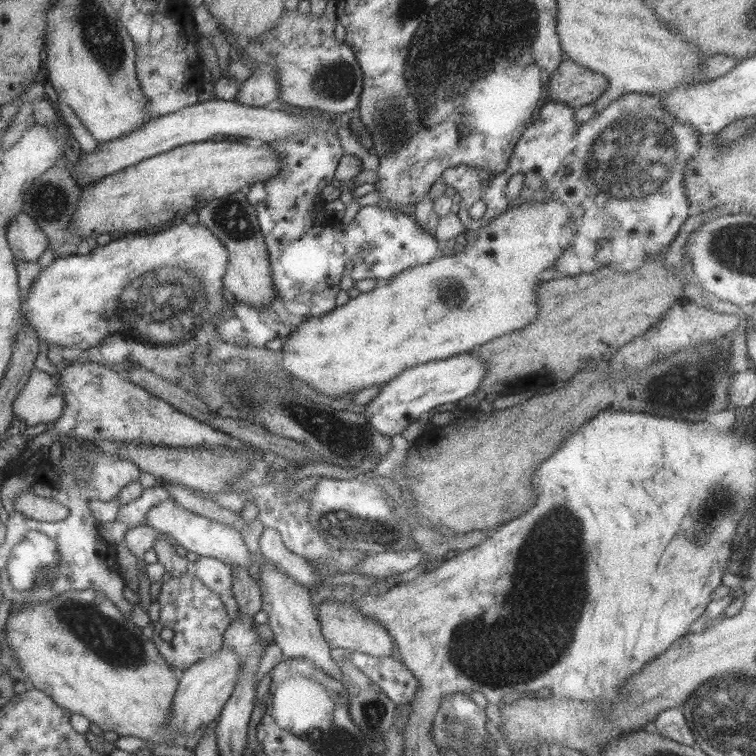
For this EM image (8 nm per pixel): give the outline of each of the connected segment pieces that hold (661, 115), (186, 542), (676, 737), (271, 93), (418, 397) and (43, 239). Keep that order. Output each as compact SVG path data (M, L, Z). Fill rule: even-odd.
M622 94L605 106L597 117L583 123L575 121L575 111L576 109L563 102L549 101L543 104L535 121L523 130L511 156L507 158L507 168L503 172L490 174L489 170L483 168L455 165L442 172L441 180L461 197L455 213L470 236L479 233L481 227L488 225L497 215L519 203L553 199L567 207L569 219L575 225L575 232L571 246L563 248L565 254L559 254L555 268L552 266L551 272L576 277L579 274L589 274L603 266L615 266L623 273L634 271L645 261L645 257L657 255L663 247L667 247L687 218L689 201L683 189L683 172L687 160L691 160L697 154L700 133L690 124L677 122L673 115L669 115L663 109L659 97L650 94ZM517 173L523 176L519 195L507 201L503 195L505 184ZM477 200L483 201L486 209L482 217L475 220L469 217L467 208Z
M171 500L159 502L159 504L153 506L146 513L146 525L162 534L166 534L166 536L171 536L177 542L177 545L198 556L217 558L224 563L231 562L231 564L237 564L237 566L249 566L250 552L244 546L242 537L236 530L177 507Z
M665 709L656 714L650 729L662 737L685 746L695 746L693 733L689 730L683 714L676 709Z
M264 64L258 66L252 73L238 86L238 90L233 96L233 101L245 106L262 107L275 100L279 94L279 83L277 83L277 73L274 66Z
M460 353L443 360L424 362L397 374L381 385L377 395L365 404L361 415L369 421L371 429L391 437L417 420L421 414L430 414L438 406L448 402L457 403L467 394L477 390L485 376L485 363L471 353Z
M23 211L7 224L5 239L14 258L23 262L37 263L37 258L48 246L47 235Z

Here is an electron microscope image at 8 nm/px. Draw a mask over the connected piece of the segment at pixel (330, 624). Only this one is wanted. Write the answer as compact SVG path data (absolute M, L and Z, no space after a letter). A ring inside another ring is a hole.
M326 600L318 606L318 610L321 635L332 651L343 648L379 658L391 657L391 636L385 631L386 627L372 619L360 616L350 608L349 600L341 604Z

